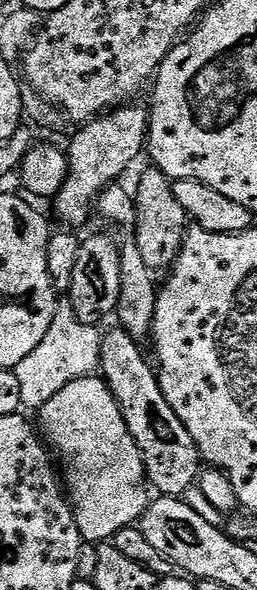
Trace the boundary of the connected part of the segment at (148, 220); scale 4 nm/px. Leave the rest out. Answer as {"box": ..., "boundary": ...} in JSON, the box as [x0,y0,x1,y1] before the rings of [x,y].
{"box":[132,166,188,274],"boundary":[[[153,166],[147,168],[147,172],[138,180],[138,192],[136,188],[138,217],[132,234],[140,246],[140,254],[143,255],[144,262],[148,262],[148,266],[154,269],[155,273],[162,274],[174,267],[182,243],[186,241],[188,217],[184,206],[176,202],[171,180],[159,168]]]}

